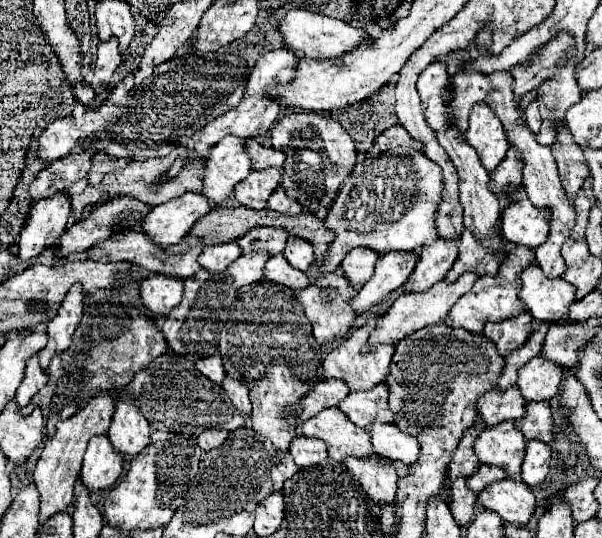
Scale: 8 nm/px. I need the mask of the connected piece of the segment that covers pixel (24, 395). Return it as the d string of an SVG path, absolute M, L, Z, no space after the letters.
M34 355L28 365L26 365L26 375L16 391L16 403L20 407L26 407L30 403L30 399L48 383L48 375L44 373L44 369L38 365L38 357Z

